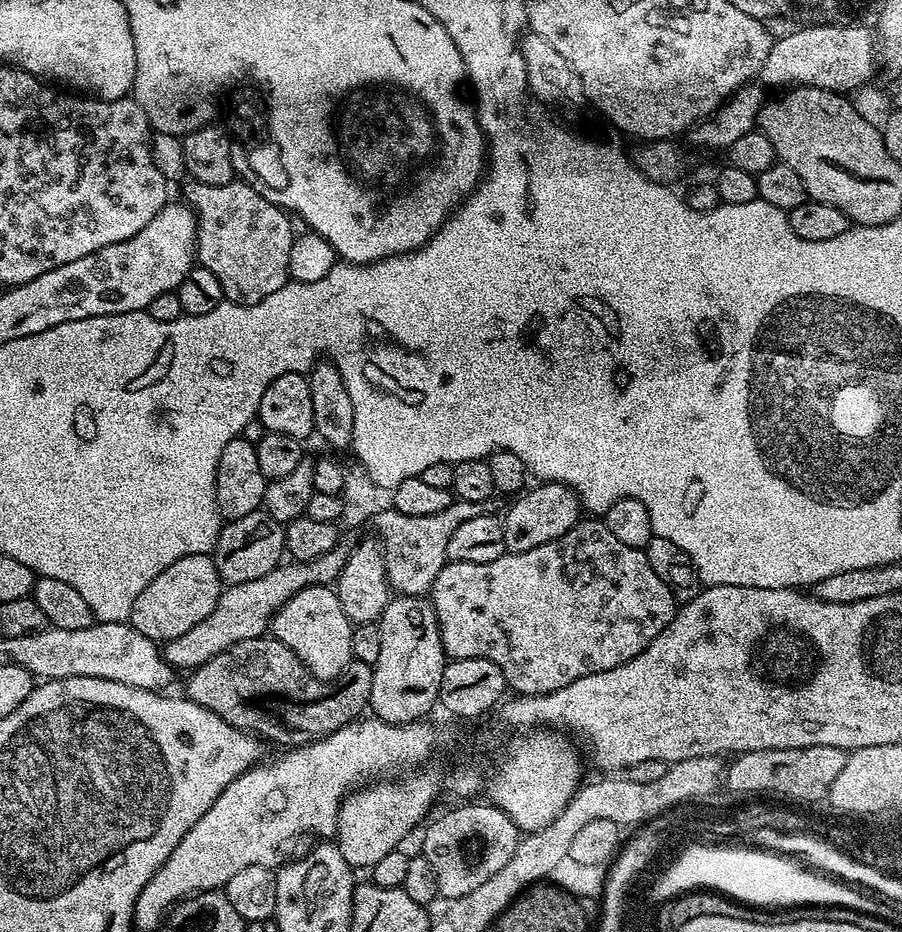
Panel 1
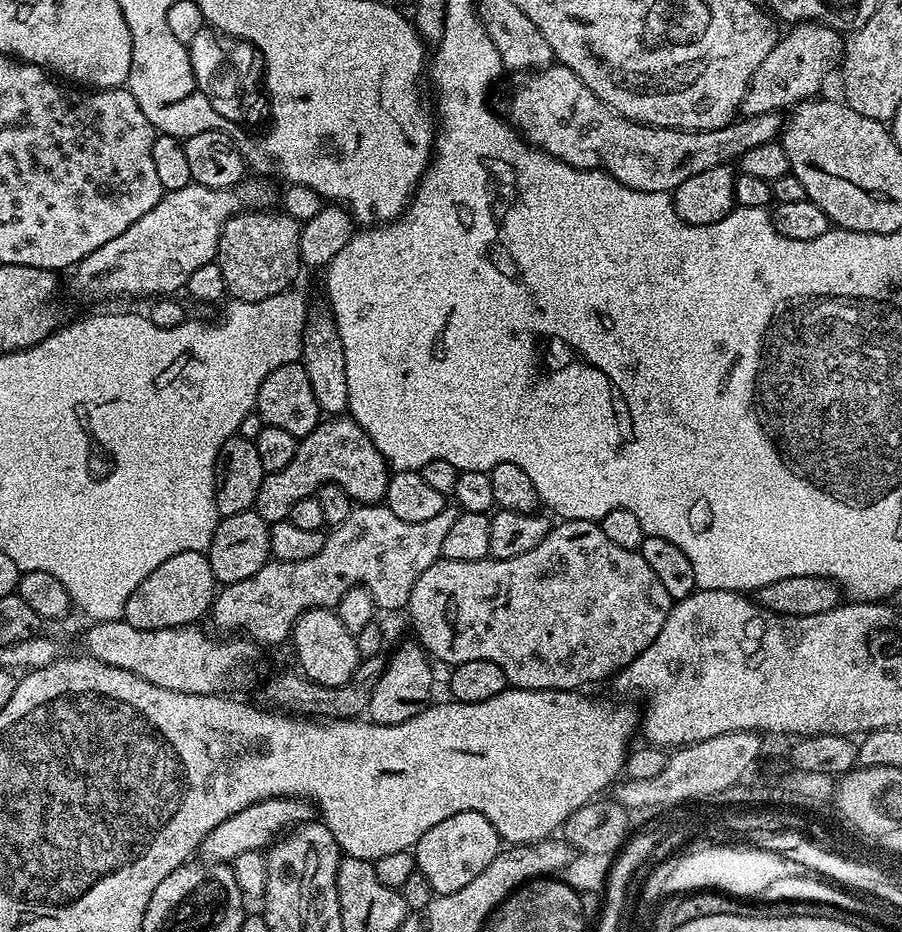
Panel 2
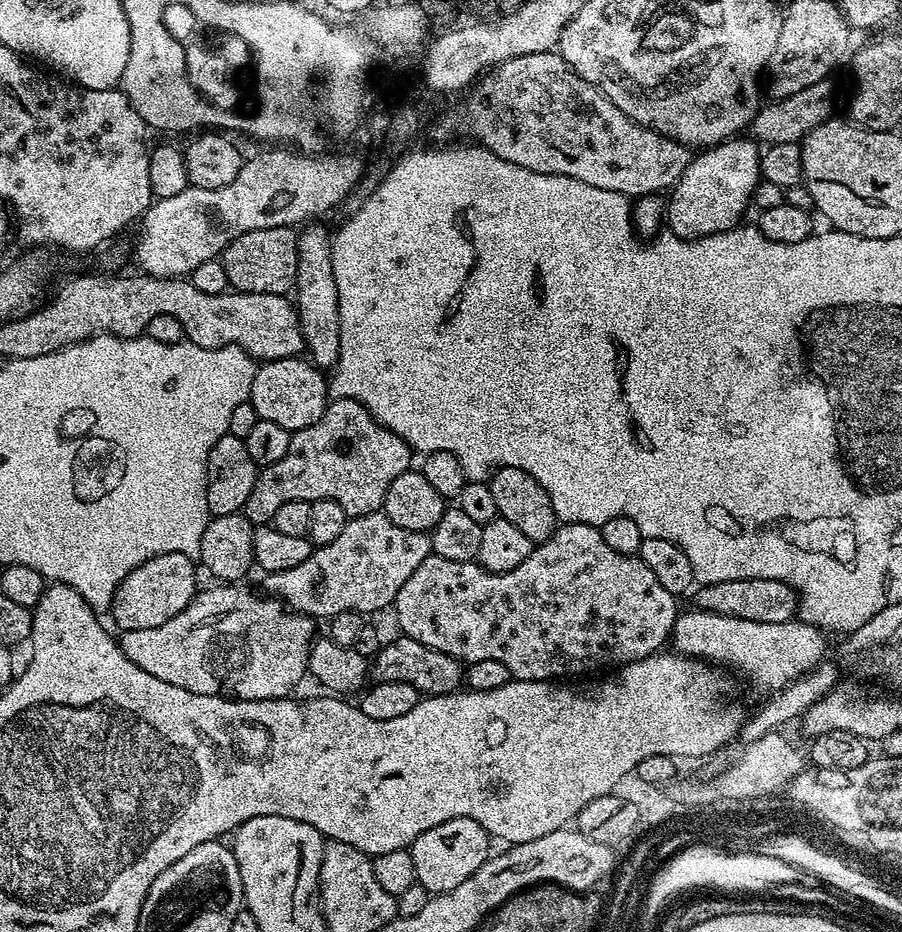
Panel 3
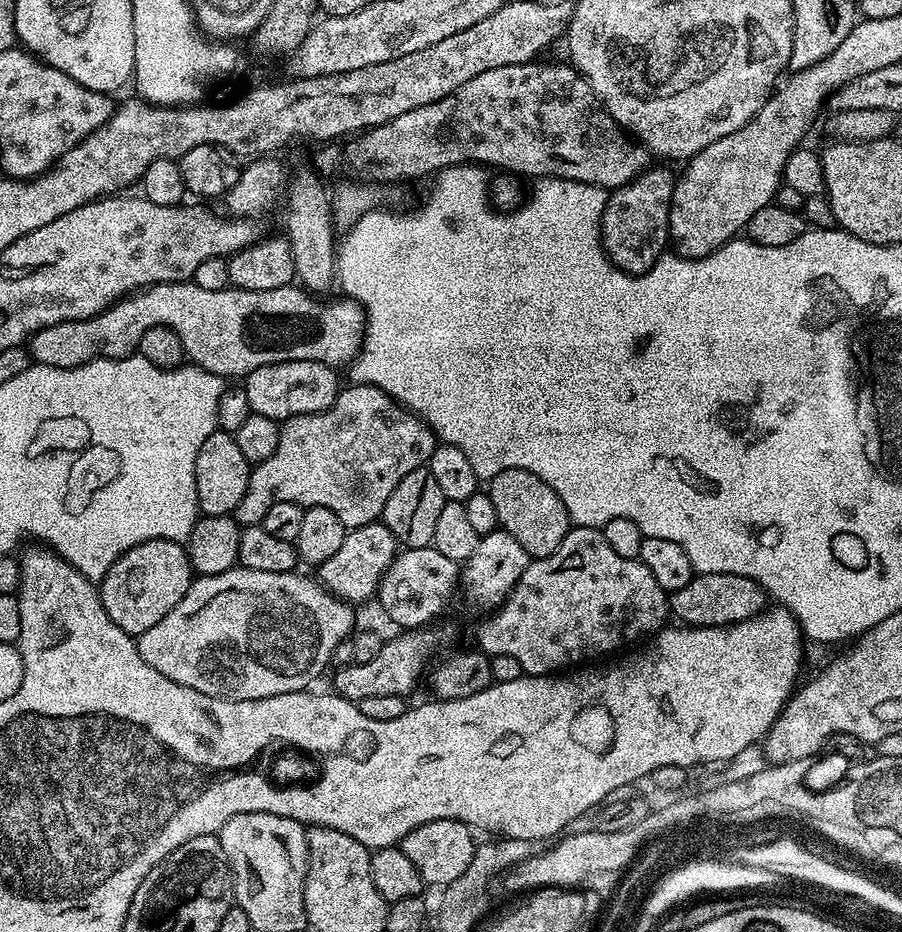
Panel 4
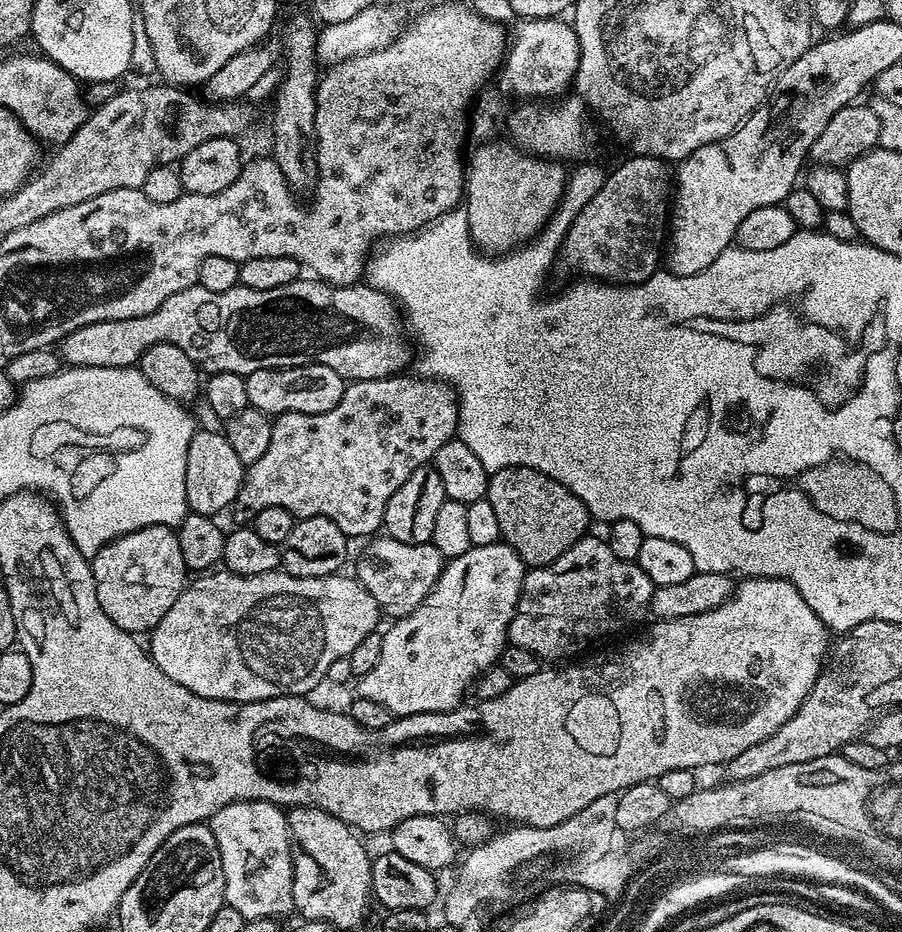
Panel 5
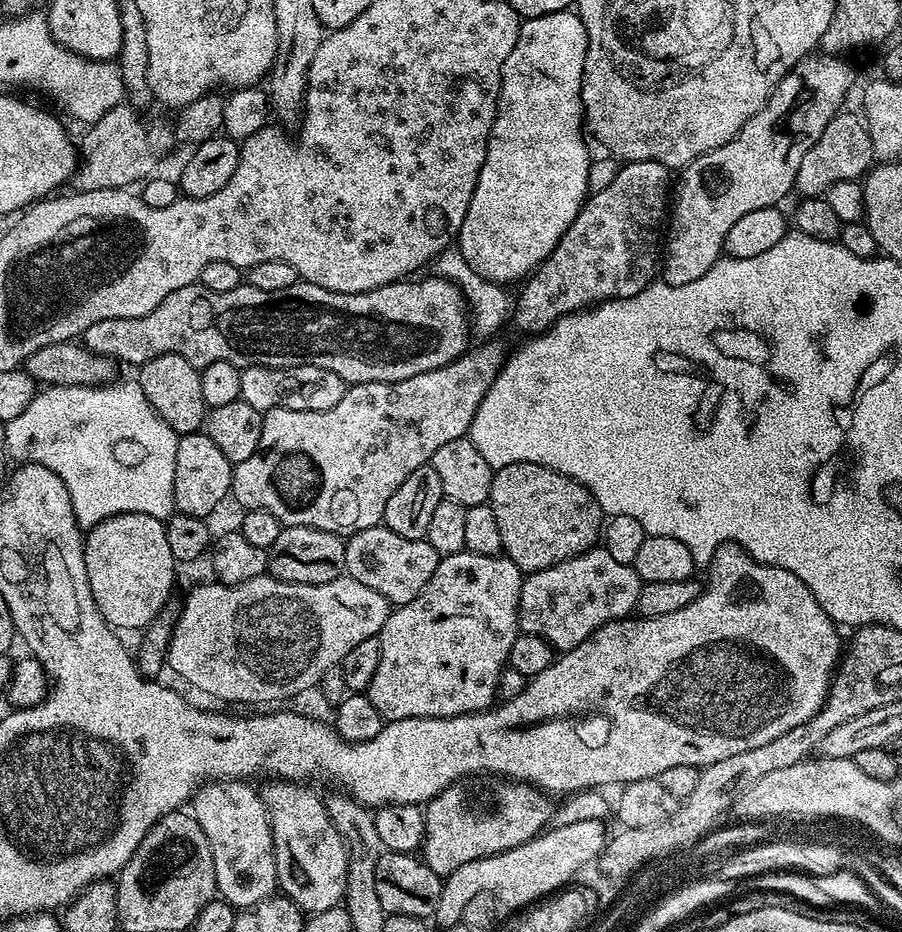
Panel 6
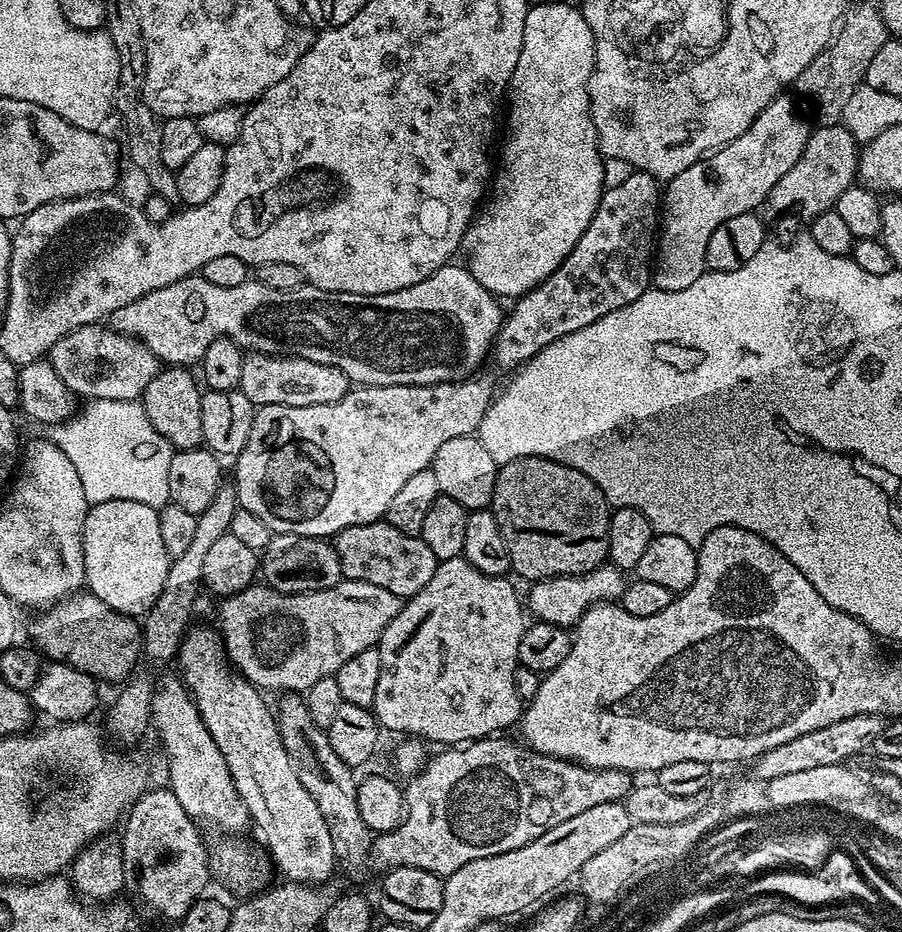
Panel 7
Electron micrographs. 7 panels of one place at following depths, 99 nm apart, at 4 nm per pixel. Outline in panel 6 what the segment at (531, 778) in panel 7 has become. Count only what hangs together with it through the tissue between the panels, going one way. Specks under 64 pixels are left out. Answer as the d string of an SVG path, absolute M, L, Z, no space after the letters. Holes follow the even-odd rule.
M480 778L475 782L451 784L423 809L422 859L434 874L446 878L458 866L466 866L466 862L522 846L549 827L551 802L539 788L507 778Z

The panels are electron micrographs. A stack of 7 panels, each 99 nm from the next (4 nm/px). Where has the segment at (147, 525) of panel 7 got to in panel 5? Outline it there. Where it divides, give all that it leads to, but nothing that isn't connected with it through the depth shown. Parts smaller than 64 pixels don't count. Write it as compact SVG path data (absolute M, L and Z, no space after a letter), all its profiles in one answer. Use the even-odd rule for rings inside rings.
M146 526L133 532L127 532L117 540L111 540L96 556L91 557L92 573L98 590L98 606L106 610L106 618L122 630L133 634L151 633L152 629L166 618L166 610L178 602L190 580L190 569L182 562L182 550L178 547L178 538L173 529L166 526Z

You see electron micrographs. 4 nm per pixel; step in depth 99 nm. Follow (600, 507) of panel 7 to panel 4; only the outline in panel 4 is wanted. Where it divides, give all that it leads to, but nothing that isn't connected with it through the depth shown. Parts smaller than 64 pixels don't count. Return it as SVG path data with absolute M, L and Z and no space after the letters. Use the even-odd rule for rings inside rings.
M507 468L487 481L486 491L490 502L494 502L494 510L498 510L499 527L522 545L529 558L549 556L558 550L570 527L568 511L562 506L562 498L558 498L538 474L530 474L530 470L521 468Z

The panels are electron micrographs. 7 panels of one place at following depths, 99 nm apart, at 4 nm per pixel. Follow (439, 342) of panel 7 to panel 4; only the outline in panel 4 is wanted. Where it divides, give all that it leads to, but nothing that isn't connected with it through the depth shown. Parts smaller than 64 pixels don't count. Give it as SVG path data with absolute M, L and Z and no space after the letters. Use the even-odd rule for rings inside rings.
M191 282L152 284L117 300L89 320L71 320L38 330L27 341L26 351L35 363L55 368L77 368L97 358L120 360L139 349L140 339L146 330L161 324L178 334L185 357L191 363L225 378L243 378L258 370L258 366L270 366L278 362L318 362L329 366L348 366L356 359L364 344L364 310L354 300L328 299L332 298L317 298L299 286L278 290L242 290L229 286L215 292L202 290L202 286Z

